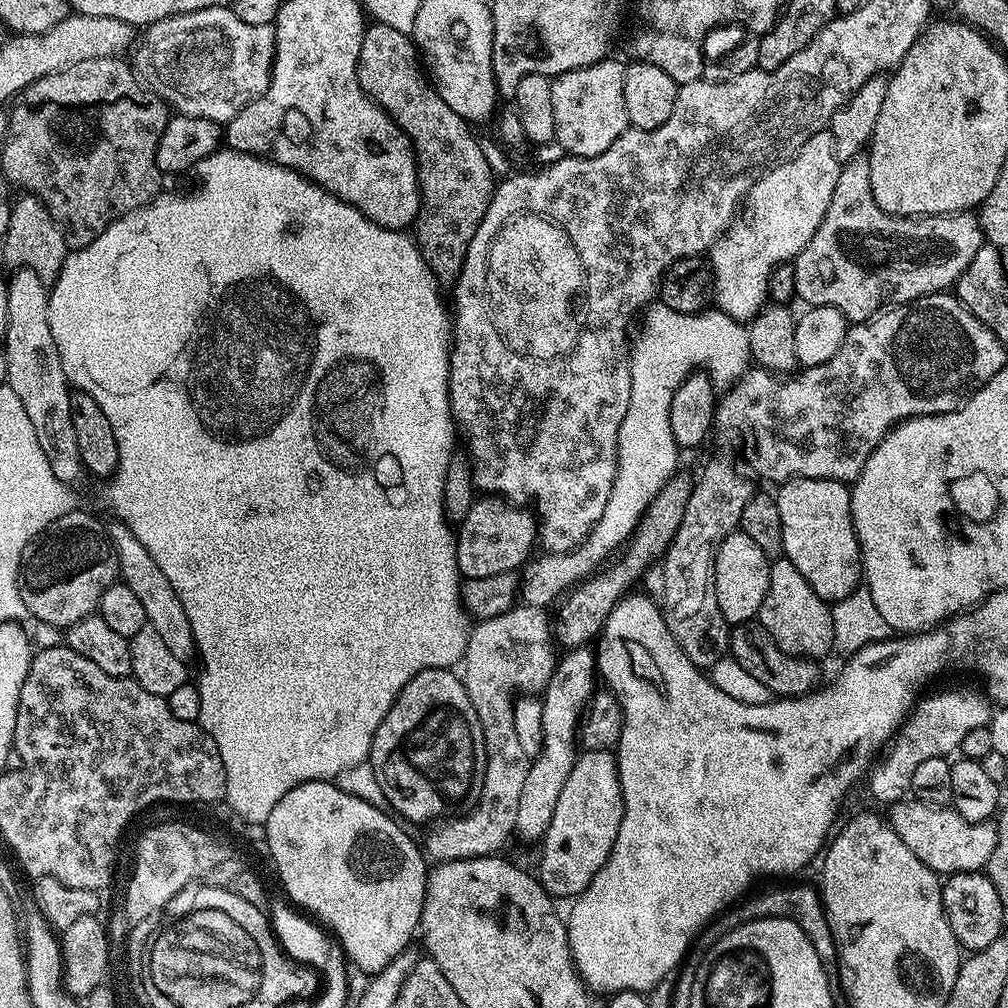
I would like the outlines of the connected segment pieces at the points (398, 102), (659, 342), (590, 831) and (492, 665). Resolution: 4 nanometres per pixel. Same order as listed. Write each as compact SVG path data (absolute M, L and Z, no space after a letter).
M369 23L362 38L356 76L360 79L361 90L410 138L412 149L416 152L416 173L420 179L420 213L416 215L414 239L437 281L441 285L451 285L460 275L466 250L490 206L492 192L498 183L484 156L481 141L478 142L472 137L472 132L468 129L471 128L469 121L454 114L454 110L450 110L450 106L442 102L435 87L426 79L422 71L421 57L409 33L394 30L394 26Z
M658 302L651 305L645 314L640 336L633 341L636 347L680 348L680 354L693 364L690 366L690 371L706 369L712 385L718 390L731 388L742 373L748 371L752 351L747 327L741 321L730 318L720 309L708 308L699 313L684 313Z
M607 748L581 751L570 770L570 778L566 778L566 786L562 786L562 794L558 794L558 806L554 806L554 818L550 818L550 826L539 845L541 848L538 879L549 896L575 898L586 890L586 886L590 886L594 874L598 874L598 870L602 870L602 866L618 838L618 826L622 822L623 813L624 803L622 802L615 751Z
M513 606L509 612L475 621L471 625L462 661L462 679L484 731L486 766L482 794L479 802L459 818L441 819L427 829L428 837L422 840L422 844L427 855L431 859L433 856L433 861L490 856L499 853L500 847L508 839L513 839L518 818L518 797L526 782L530 759L514 746L514 696L511 692L513 688L516 694L543 693L550 682L552 671L556 669L558 648L554 643L554 624L548 621L546 613L543 607Z

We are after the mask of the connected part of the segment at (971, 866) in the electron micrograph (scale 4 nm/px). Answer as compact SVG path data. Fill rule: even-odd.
M912 798L907 802L891 805L890 823L892 829L918 854L918 858L937 874L954 872L978 872L987 865L990 854L996 849L996 825L992 822L979 824L966 822L962 814L951 807L933 808L930 804L921 804Z

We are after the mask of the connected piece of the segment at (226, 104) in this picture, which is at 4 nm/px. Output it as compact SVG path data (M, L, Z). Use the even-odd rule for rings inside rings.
M210 7L147 25L135 52L135 65L152 72L147 83L155 84L155 93L175 113L227 124L269 88L276 57L276 29L271 24L247 25L231 7Z

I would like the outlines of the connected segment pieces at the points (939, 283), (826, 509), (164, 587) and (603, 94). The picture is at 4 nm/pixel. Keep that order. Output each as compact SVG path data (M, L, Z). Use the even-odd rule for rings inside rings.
M861 154L854 159L847 161L841 167L838 174L838 186L834 186L834 198L830 198L830 206L810 242L796 255L796 296L805 300L805 305L830 306L837 308L841 317L848 322L859 322L861 320L871 320L885 306L895 306L897 304L909 304L911 300L917 300L920 296L929 296L931 292L942 292L951 289L955 285L956 279L970 266L974 254L978 254L981 244L985 243L984 233L980 227L979 219L968 212L954 212L946 216L922 216L919 218L909 218L907 216L891 216L888 212L883 212L874 202L874 194L870 190L868 181L868 158L867 155Z
M796 477L779 485L775 493L778 502L778 514L782 517L782 546L784 556L814 586L814 594L818 594L829 602L846 598L855 588L862 584L862 561L860 559L860 543L852 525L852 493L847 483L822 478Z
M112 522L111 525L109 523L106 531L109 538L112 539L112 545L118 558L119 579L126 586L130 586L130 590L134 590L134 594L140 599L142 606L146 606L147 627L158 630L158 638L162 638L166 650L170 650L170 654L174 654L174 658L185 662L191 661L196 656L196 643L192 637L190 622L186 618L184 602L178 598L174 586L170 586L170 578L166 574L162 574L158 562L154 562L154 558L150 558L150 550L146 550L146 546L142 546L142 542L138 542L138 538L134 538L134 534L125 524Z
M605 58L585 68L569 67L569 72L552 80L554 94L555 143L564 147L569 156L597 156L630 127L626 114L623 63Z

